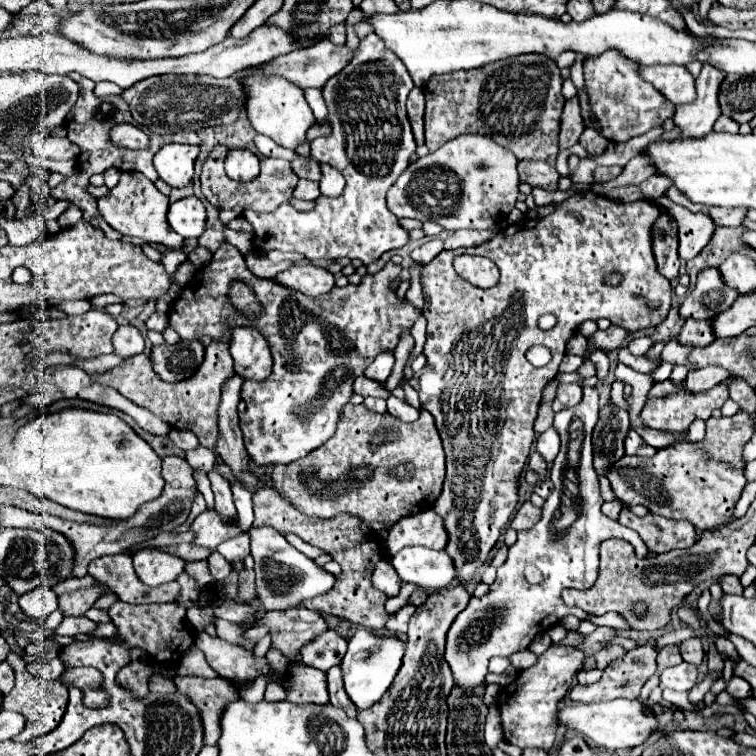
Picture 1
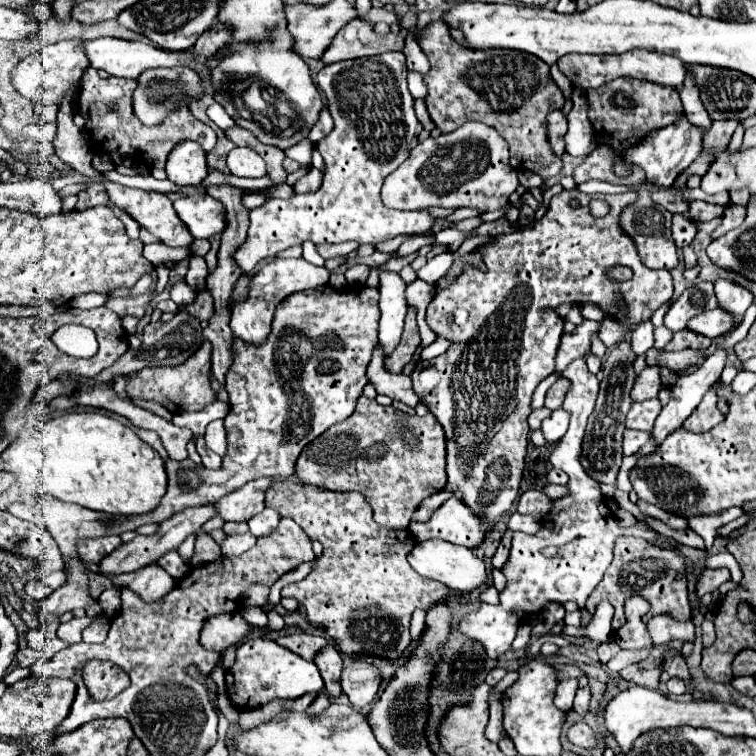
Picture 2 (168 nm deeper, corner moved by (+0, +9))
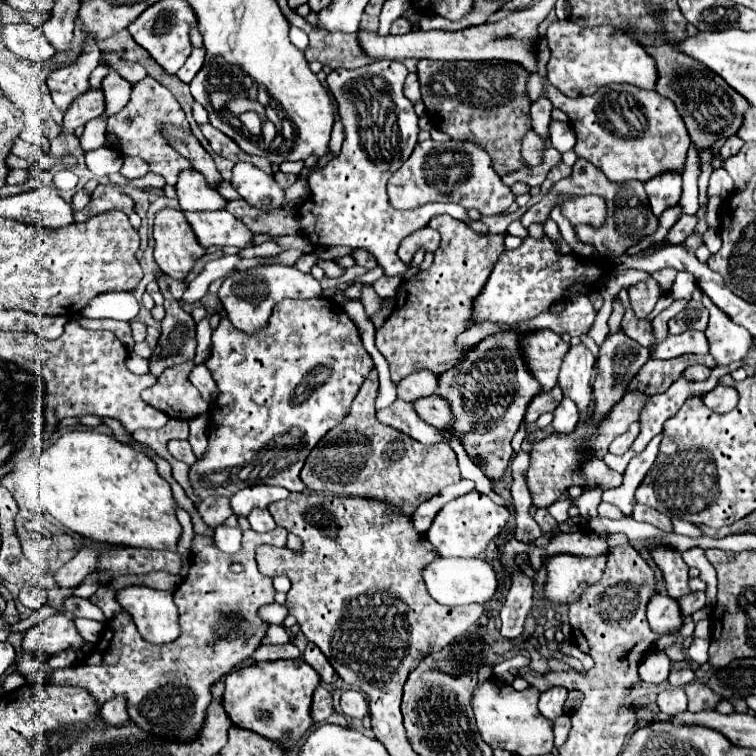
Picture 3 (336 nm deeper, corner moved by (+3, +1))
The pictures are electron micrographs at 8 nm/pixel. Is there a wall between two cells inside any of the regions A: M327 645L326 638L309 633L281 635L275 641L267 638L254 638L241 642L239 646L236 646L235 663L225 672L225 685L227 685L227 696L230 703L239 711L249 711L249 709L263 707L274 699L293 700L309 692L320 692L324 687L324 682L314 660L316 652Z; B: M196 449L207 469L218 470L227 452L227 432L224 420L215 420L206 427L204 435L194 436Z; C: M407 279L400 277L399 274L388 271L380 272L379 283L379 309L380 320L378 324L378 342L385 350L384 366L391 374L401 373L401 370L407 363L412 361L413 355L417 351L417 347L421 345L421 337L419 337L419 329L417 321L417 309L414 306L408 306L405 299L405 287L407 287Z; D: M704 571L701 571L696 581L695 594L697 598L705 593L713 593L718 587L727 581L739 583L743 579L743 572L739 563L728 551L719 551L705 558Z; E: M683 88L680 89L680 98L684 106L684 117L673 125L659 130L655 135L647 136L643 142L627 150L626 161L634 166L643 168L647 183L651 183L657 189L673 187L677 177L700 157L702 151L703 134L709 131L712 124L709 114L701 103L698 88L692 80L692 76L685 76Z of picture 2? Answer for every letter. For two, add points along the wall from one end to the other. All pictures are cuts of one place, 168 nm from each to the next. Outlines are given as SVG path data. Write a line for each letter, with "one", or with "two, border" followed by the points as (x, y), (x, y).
A: two, border (274, 642), (292, 650), (307, 660), (313, 661)
B: two, border (204, 435), (205, 443), (221, 457)
C: two, border (408, 306), (403, 319), (400, 338), (394, 348), (386, 355)
D: two, border (704, 569), (724, 567), (729, 572), (730, 579)
E: two, border (684, 117), (694, 126), (703, 133)

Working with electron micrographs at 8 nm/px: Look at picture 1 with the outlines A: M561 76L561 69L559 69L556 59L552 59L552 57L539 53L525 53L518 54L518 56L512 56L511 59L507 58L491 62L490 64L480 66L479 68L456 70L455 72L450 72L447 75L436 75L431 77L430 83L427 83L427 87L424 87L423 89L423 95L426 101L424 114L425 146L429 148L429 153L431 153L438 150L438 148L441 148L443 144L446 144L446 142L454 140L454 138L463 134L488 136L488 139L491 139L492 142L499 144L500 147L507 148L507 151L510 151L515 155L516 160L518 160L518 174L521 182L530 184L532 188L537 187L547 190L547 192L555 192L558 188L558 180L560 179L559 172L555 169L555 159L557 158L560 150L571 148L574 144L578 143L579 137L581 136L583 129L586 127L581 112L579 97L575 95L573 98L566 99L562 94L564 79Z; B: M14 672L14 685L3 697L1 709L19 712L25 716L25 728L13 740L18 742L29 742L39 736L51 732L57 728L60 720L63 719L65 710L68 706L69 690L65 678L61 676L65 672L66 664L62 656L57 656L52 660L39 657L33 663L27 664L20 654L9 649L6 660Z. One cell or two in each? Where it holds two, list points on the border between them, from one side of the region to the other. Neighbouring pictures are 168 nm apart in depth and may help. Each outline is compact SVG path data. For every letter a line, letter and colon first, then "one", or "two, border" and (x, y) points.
A: two, border (566, 99), (560, 115), (557, 140), (560, 149)
B: two, border (27, 664), (26, 669), (42, 679), (50, 680), (60, 676)

